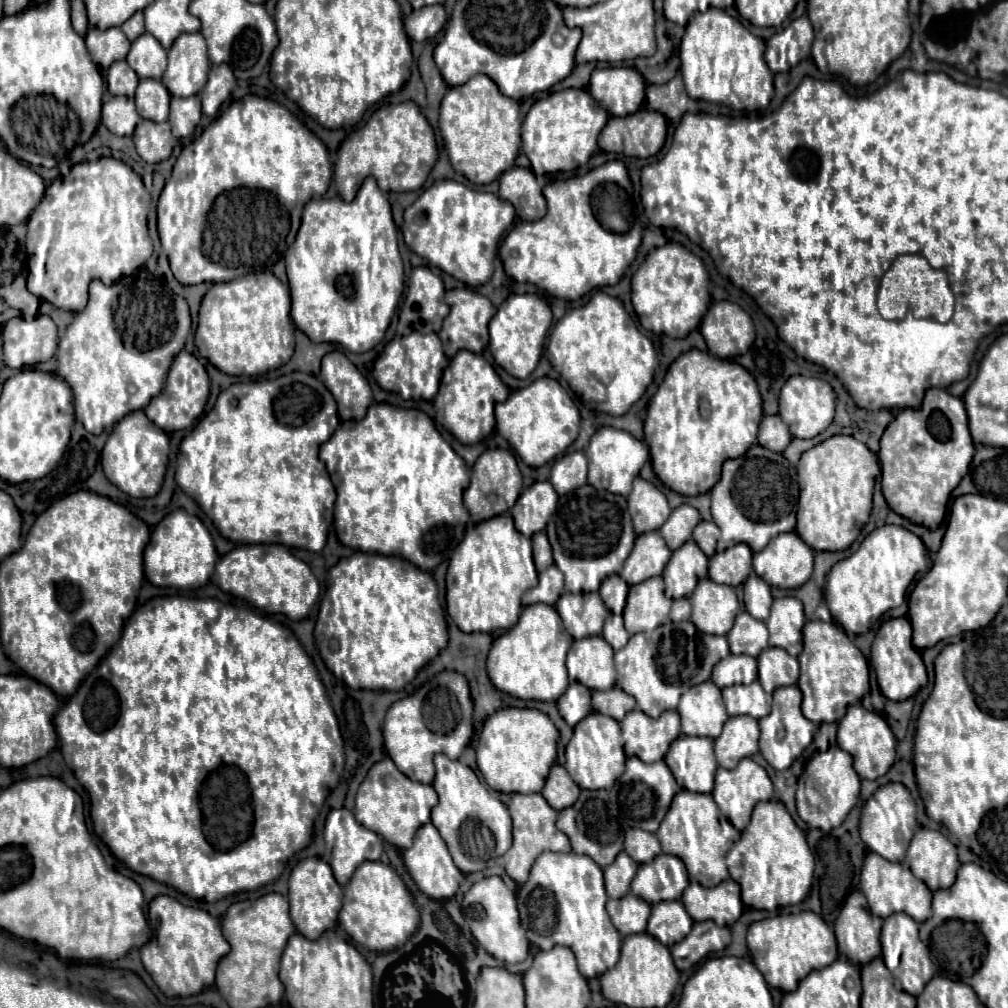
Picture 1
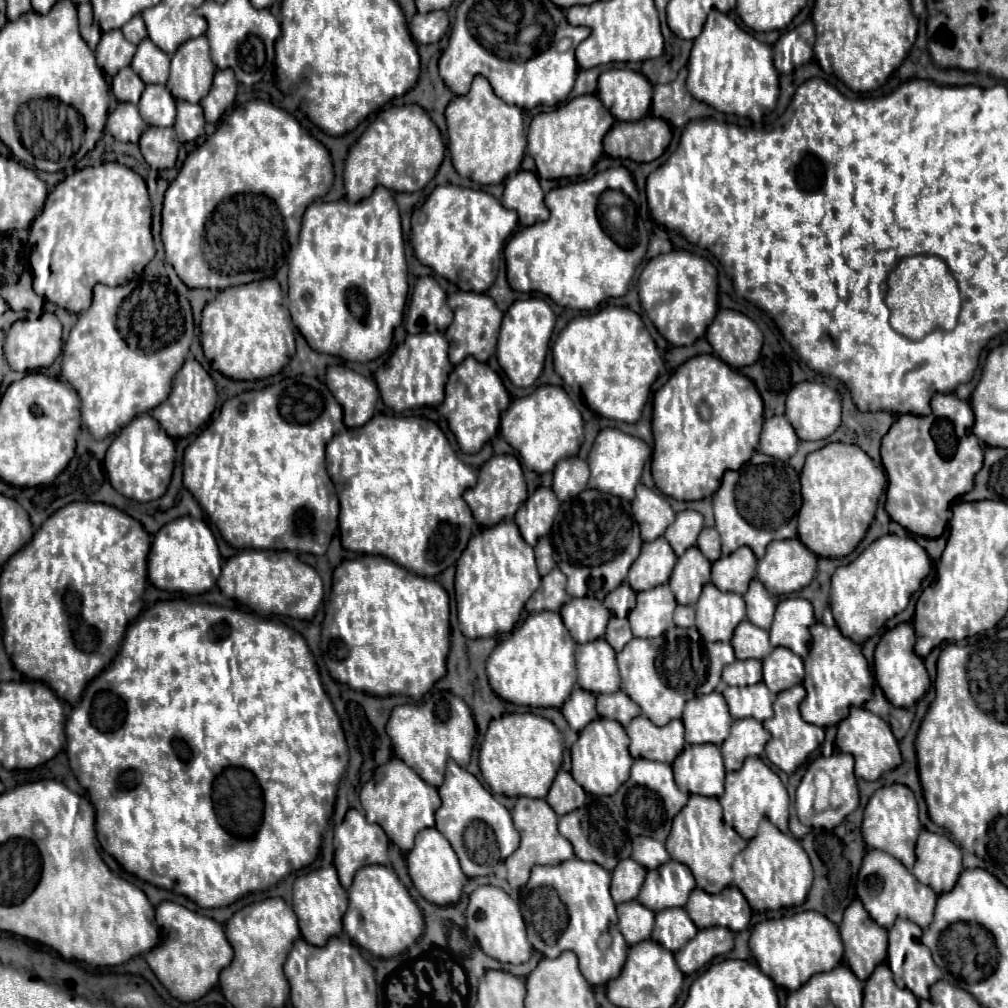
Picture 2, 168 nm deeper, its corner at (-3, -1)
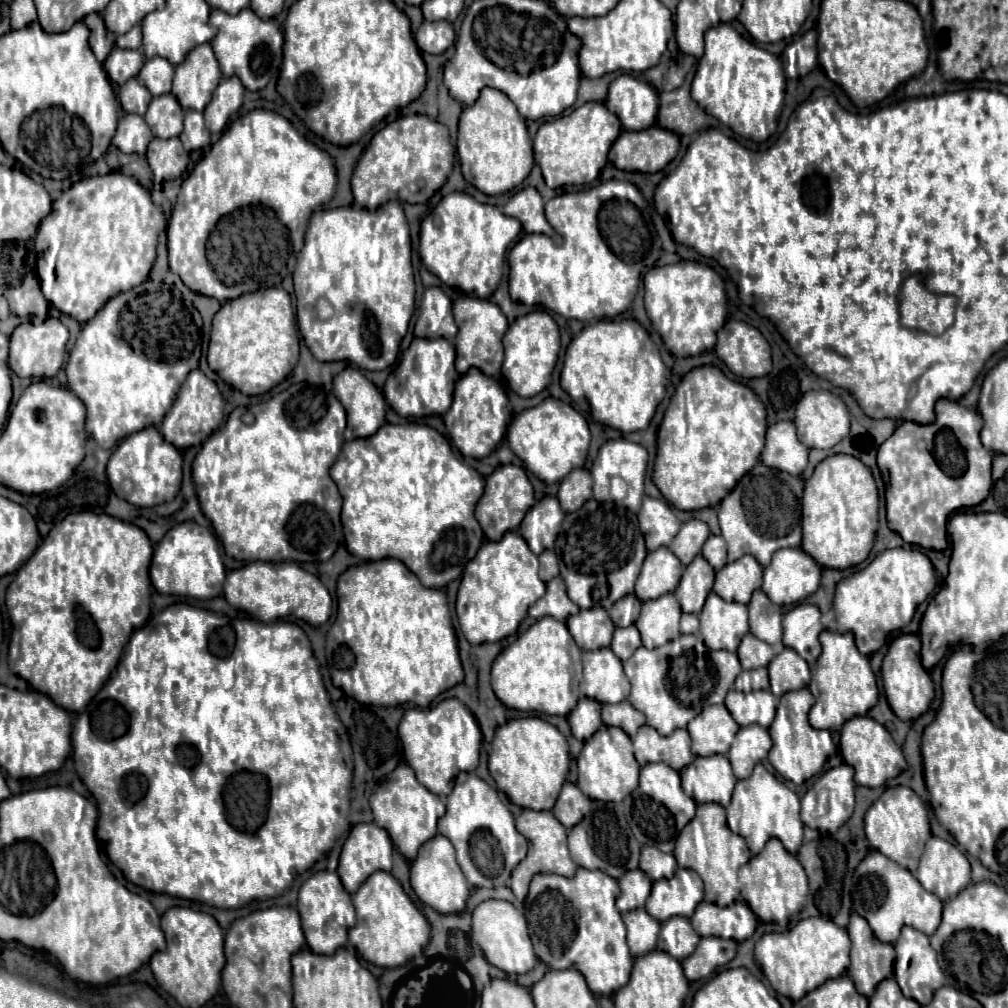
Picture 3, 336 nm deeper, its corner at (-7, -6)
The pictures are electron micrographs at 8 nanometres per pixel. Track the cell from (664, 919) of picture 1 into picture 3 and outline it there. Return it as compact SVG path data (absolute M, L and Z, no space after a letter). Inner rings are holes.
M674 916L662 924L662 932L658 938L658 950L668 952L676 960L684 960L690 956L698 944L700 936L694 932L688 918Z

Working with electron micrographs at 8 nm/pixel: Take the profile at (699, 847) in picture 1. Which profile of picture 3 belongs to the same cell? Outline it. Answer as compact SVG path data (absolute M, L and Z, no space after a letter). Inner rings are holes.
M698 804L694 820L682 828L674 848L678 866L694 870L704 882L704 900L718 906L728 906L738 898L738 868L746 864L750 856L752 852L746 848L742 836L734 836L728 828L726 812L720 804Z

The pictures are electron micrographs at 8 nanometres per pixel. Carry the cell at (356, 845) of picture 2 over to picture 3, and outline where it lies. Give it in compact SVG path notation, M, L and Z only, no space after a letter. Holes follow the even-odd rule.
M362 822L362 824L356 824L344 846L340 852L340 864L338 864L337 873L340 874L340 880L344 884L344 888L354 894L360 884L376 870L384 870L384 872L390 872L392 870L392 852L394 852L394 846L392 846L392 840L388 836L388 832L380 826L376 826L374 822Z

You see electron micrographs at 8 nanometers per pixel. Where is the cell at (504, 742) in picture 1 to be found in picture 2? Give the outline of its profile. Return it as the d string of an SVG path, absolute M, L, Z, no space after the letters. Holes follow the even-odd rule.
M508 713L494 719L480 747L480 771L494 793L544 799L562 765L562 735L556 725L534 713Z

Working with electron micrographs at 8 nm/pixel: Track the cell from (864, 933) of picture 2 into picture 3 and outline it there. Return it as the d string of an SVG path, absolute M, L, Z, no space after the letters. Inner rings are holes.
M856 912L850 916L848 936L852 940L852 964L848 976L854 980L858 992L870 998L876 984L890 978L894 972L894 948L892 944L880 942L870 930L866 918Z

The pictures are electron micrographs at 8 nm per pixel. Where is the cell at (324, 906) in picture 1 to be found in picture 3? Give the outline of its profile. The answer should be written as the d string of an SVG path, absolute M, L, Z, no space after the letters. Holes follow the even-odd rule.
M318 872L308 878L298 894L298 912L302 918L302 930L306 942L316 954L334 954L336 948L344 946L348 940L348 930L356 924L356 912L350 894L344 890L336 872Z

